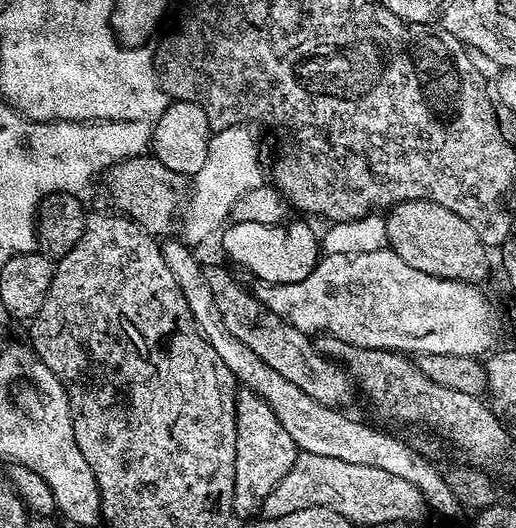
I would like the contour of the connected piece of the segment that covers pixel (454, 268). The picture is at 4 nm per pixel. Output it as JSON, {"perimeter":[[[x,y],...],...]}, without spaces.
{"perimeter":[[[412,200],[396,204],[388,209],[384,217],[387,226],[388,247],[393,249],[407,266],[423,270],[440,280],[458,280],[464,284],[484,285],[489,276],[490,249],[479,238],[479,234],[459,214],[439,206],[439,202]]]}

